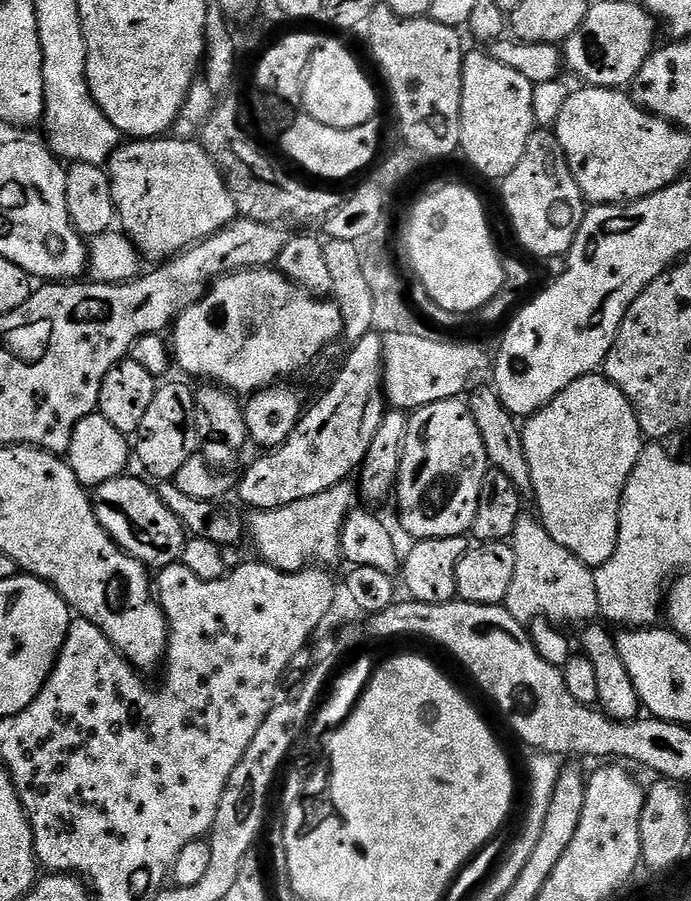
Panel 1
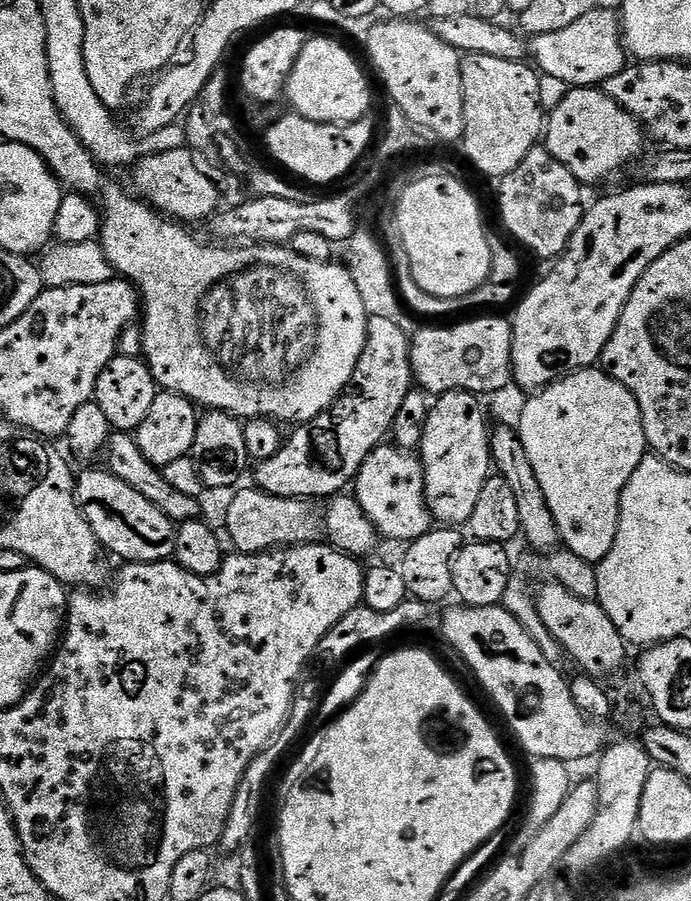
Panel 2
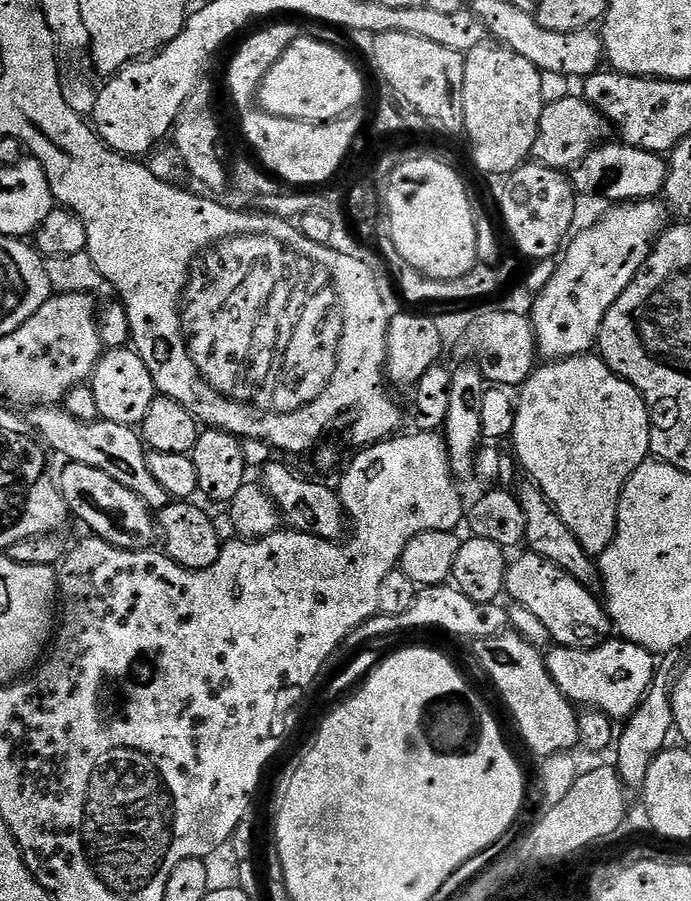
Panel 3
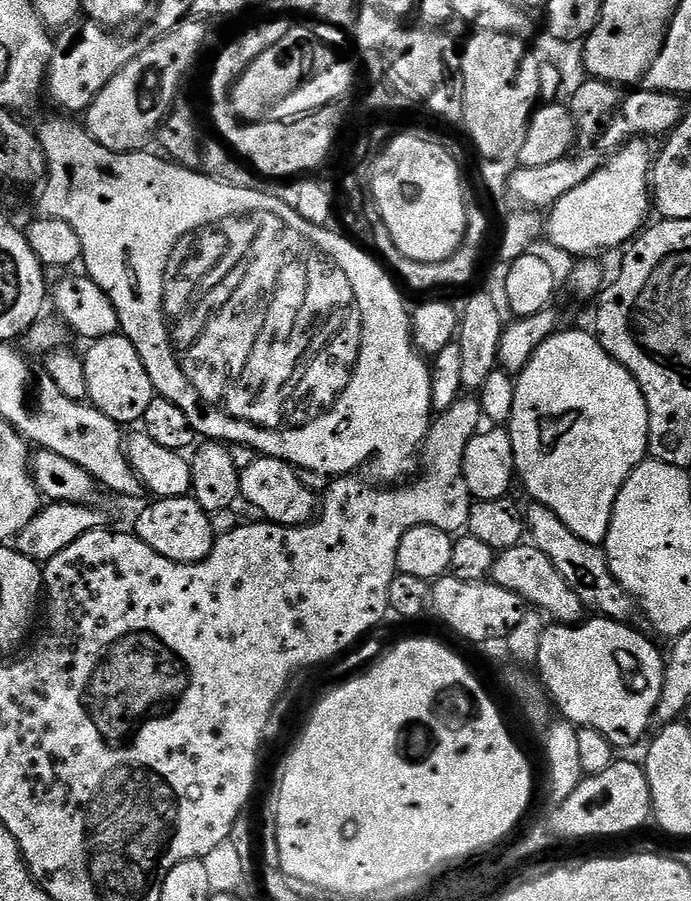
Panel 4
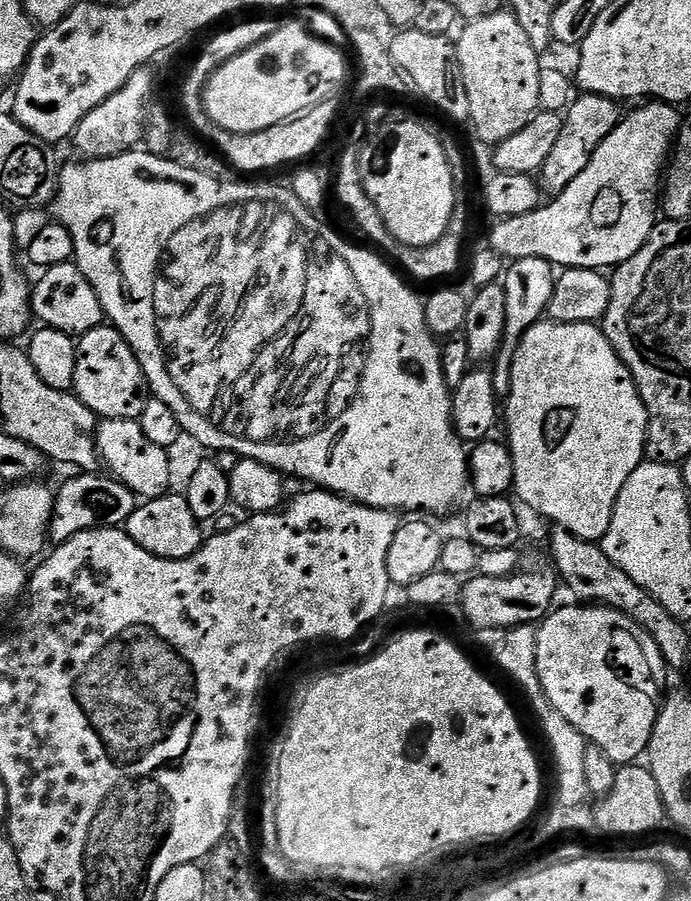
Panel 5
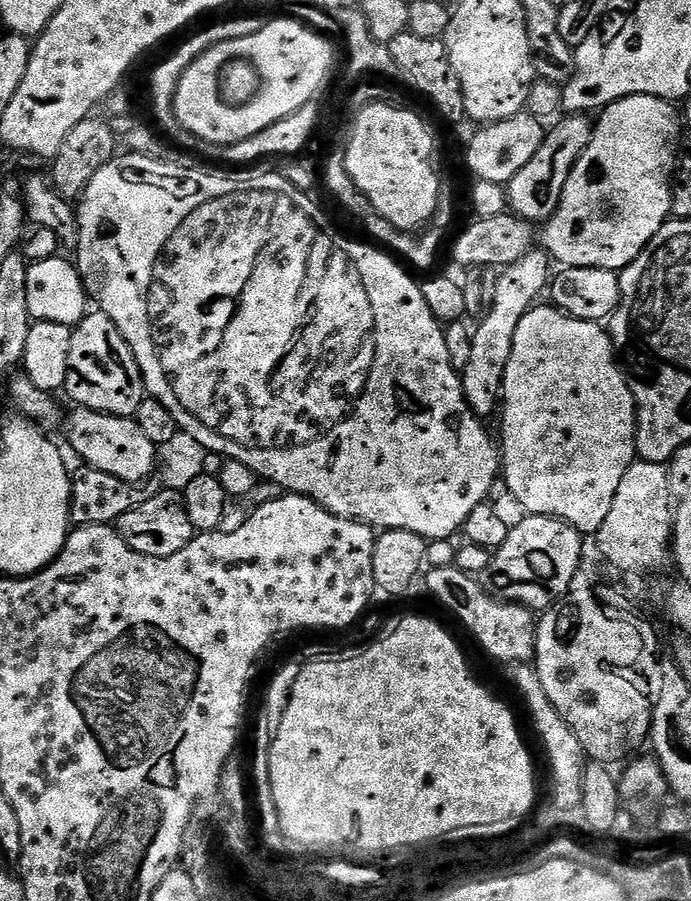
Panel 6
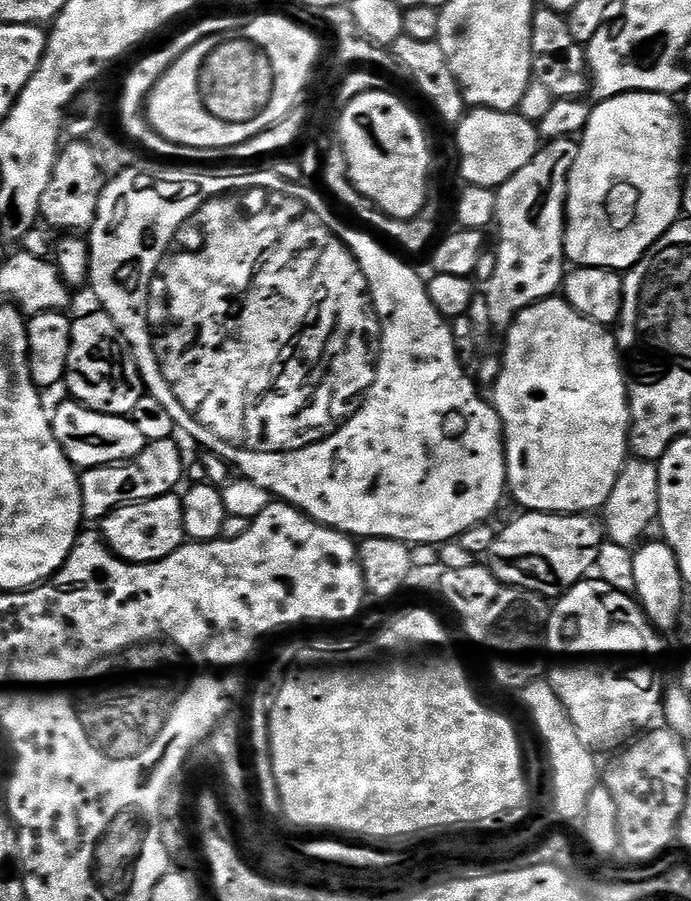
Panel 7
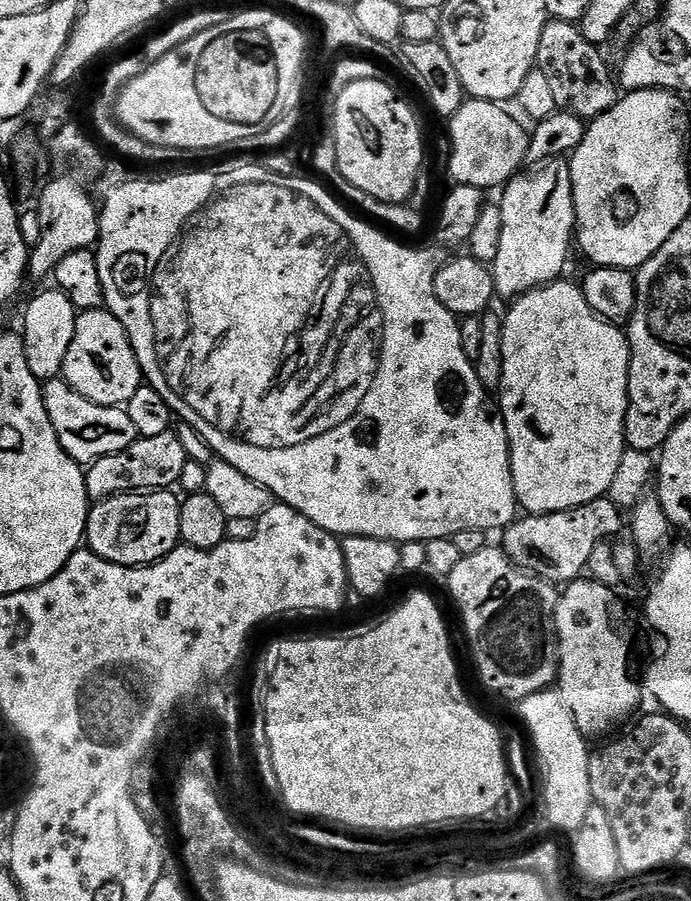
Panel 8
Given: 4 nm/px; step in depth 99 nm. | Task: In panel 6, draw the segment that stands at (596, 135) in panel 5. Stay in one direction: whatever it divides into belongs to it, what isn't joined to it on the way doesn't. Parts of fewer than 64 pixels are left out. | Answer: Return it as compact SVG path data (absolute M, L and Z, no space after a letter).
M568 114L547 129L542 146L538 146L538 154L534 154L534 158L530 158L530 162L526 162L526 166L522 166L522 170L518 170L518 174L514 174L514 178L506 185L508 203L515 215L528 221L529 225L540 226L556 213L562 190L578 158L592 140L593 127L593 121L587 115Z

